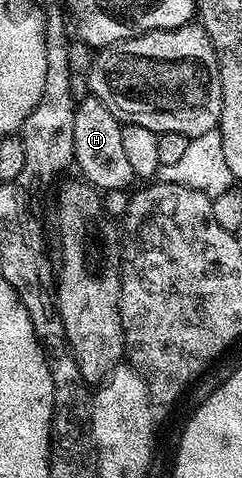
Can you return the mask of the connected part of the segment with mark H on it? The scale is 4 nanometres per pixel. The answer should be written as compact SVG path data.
M91 96L77 101L74 112L74 152L75 169L80 169L83 181L101 192L124 192L134 182L136 173L130 168L126 151L122 144L122 123L119 118L102 104L102 100Z

